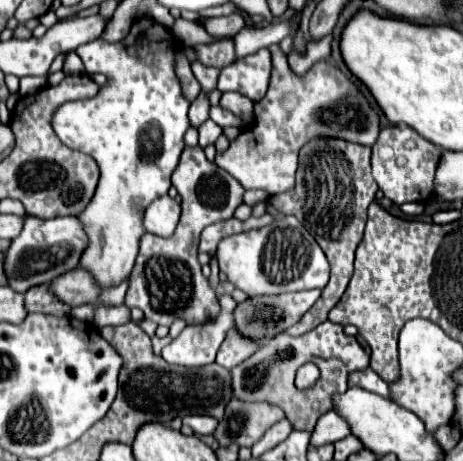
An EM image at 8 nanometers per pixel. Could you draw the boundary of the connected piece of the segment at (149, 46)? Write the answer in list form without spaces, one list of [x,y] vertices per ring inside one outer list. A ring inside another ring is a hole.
[[[140,17],[132,23],[130,35],[122,43],[106,43],[104,39],[80,45],[76,53],[80,55],[88,73],[110,73],[110,83],[100,87],[100,93],[92,99],[68,101],[60,105],[52,115],[52,129],[58,139],[76,151],[82,151],[96,159],[100,167],[100,183],[96,195],[78,221],[84,227],[88,243],[80,257],[80,265],[88,269],[102,287],[116,285],[128,277],[134,267],[134,259],[140,247],[140,237],[146,233],[142,219],[144,209],[162,195],[168,195],[170,175],[178,165],[180,153],[184,149],[184,133],[188,129],[188,107],[180,91],[180,81],[174,73],[174,37],[168,29],[156,23],[152,17]]]

